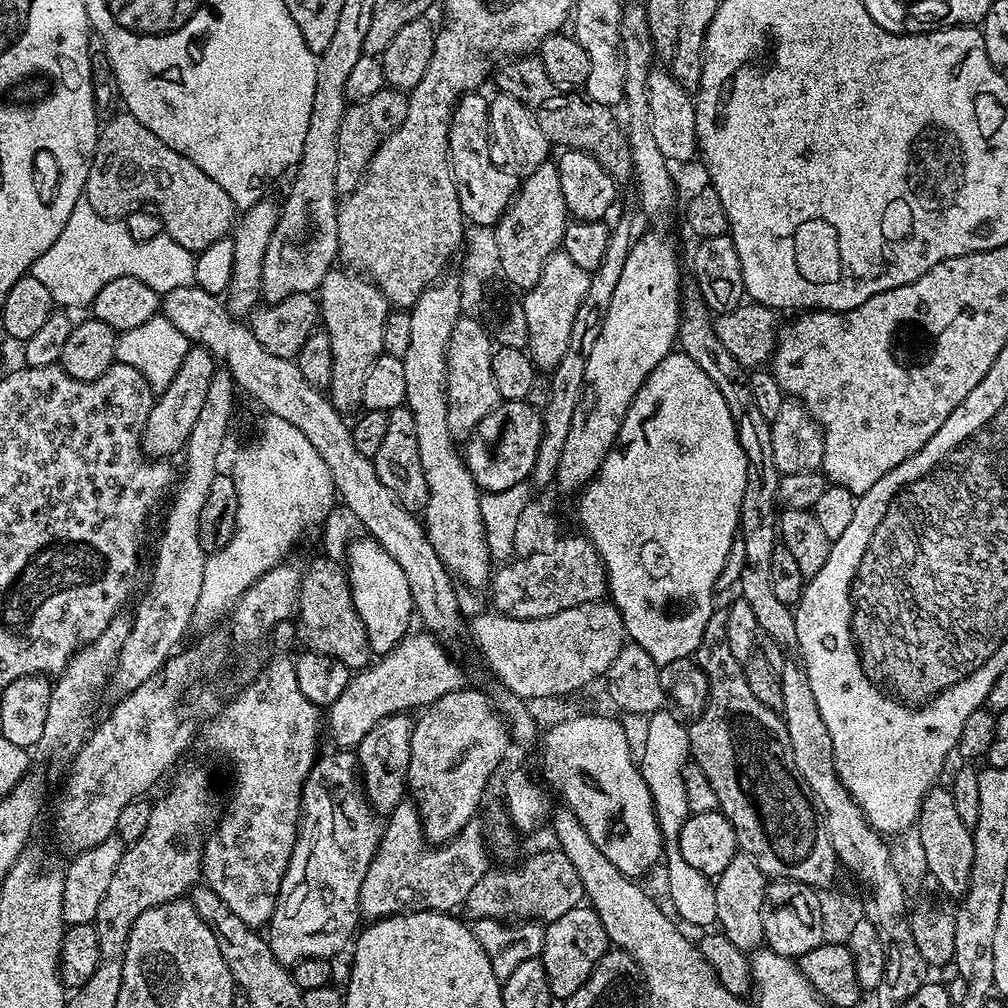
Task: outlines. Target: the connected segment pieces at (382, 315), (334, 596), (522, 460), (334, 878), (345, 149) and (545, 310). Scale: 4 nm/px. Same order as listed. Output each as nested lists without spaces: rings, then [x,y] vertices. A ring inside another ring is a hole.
[[[347,271],[328,272],[318,289],[322,328],[330,338],[330,350],[334,350],[334,374],[326,396],[341,414],[355,413],[362,405],[362,385],[370,366],[374,366],[384,351],[382,330],[390,311],[388,299],[371,280],[355,271]]]
[[[320,554],[317,560],[309,562],[308,569],[303,569],[298,601],[299,616],[300,625],[295,625],[294,632],[298,640],[300,636],[307,651],[338,658],[338,662],[342,662],[350,670],[368,667],[370,649],[366,626],[362,618],[358,618],[358,610],[354,610],[347,571],[337,561],[328,559],[327,555]]]
[[[505,400],[496,405],[496,409],[472,431],[470,439],[467,441],[468,449],[463,449],[462,455],[464,465],[470,470],[474,482],[484,492],[497,492],[498,490],[510,490],[510,486],[523,484],[532,475],[534,468],[534,458],[538,456],[538,442],[542,442],[542,426],[544,421],[541,413],[532,408],[522,400]]]
[[[332,750],[329,756],[321,755],[317,759],[316,765],[310,770],[310,774],[306,778],[304,788],[300,792],[300,823],[296,826],[296,841],[294,842],[294,850],[292,856],[288,860],[288,869],[282,878],[282,886],[280,893],[276,899],[276,909],[272,915],[272,921],[266,926],[266,939],[270,950],[274,954],[274,958],[278,958],[278,962],[285,966],[297,964],[300,960],[306,958],[325,958],[335,957],[335,952],[340,952],[344,947],[349,947],[350,941],[357,935],[358,927],[356,923],[361,923],[360,914],[360,891],[362,890],[362,878],[366,876],[366,870],[370,868],[370,862],[376,853],[376,847],[380,844],[380,839],[384,833],[385,821],[381,819],[377,812],[372,809],[372,805],[368,803],[368,799],[364,796],[364,786],[361,777],[358,775],[358,765],[356,762],[356,753],[352,750]]]
[[[387,86],[378,90],[378,94],[370,94],[370,98],[345,108],[342,126],[338,130],[338,171],[334,178],[337,193],[353,192],[362,183],[378,146],[382,146],[384,139],[406,122],[407,109],[407,95]]]
[[[558,250],[542,266],[542,278],[532,288],[523,293],[522,303],[528,327],[527,353],[532,363],[540,370],[551,370],[562,362],[562,354],[566,354],[566,346],[570,342],[570,330],[574,330],[574,318],[578,314],[578,306],[582,306],[582,298],[590,290],[590,274],[570,258],[562,250]]]

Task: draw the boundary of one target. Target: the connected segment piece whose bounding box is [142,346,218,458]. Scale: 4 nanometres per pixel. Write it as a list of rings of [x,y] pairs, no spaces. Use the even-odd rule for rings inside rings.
[[[201,346],[189,347],[182,366],[174,374],[170,386],[153,399],[152,409],[144,423],[142,447],[149,458],[172,458],[185,447],[190,438],[190,430],[194,430],[194,422],[198,422],[198,414],[202,414],[202,406],[206,406],[206,393],[210,391],[212,375],[216,372],[218,361]]]

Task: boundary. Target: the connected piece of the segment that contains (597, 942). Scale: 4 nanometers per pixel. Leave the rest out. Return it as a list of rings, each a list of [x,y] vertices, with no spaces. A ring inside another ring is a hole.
[[[577,906],[566,910],[562,918],[551,921],[544,930],[544,949],[538,957],[544,963],[546,982],[550,982],[552,999],[556,1002],[568,1000],[578,986],[590,978],[594,966],[610,951],[610,941],[602,926],[602,918],[591,906]]]

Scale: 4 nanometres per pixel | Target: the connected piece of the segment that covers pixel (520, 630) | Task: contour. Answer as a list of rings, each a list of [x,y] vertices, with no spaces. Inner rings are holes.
[[[607,599],[586,602],[582,606],[570,606],[558,614],[550,614],[541,620],[519,620],[488,610],[485,616],[472,620],[472,640],[484,655],[488,668],[501,680],[503,691],[512,692],[525,702],[544,700],[547,696],[568,696],[607,673],[625,646],[626,633],[618,610]]]

